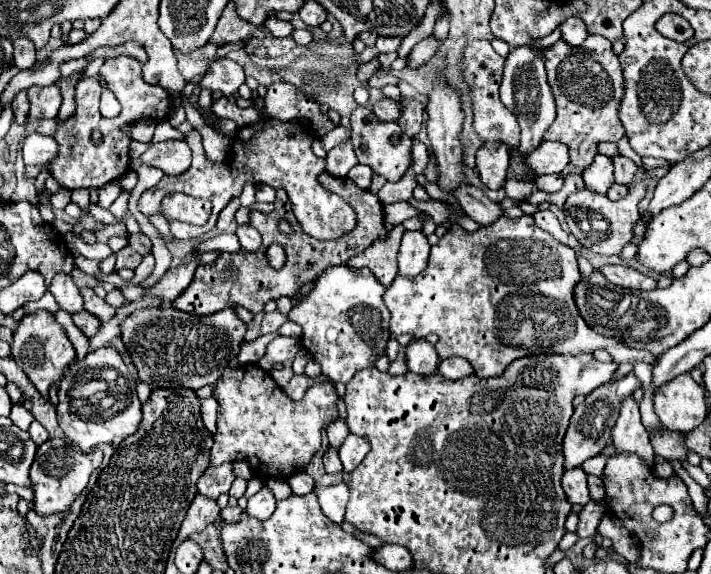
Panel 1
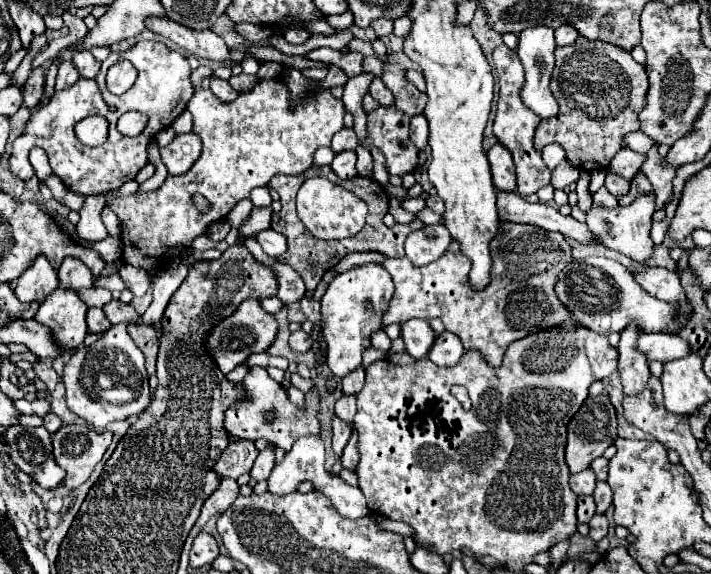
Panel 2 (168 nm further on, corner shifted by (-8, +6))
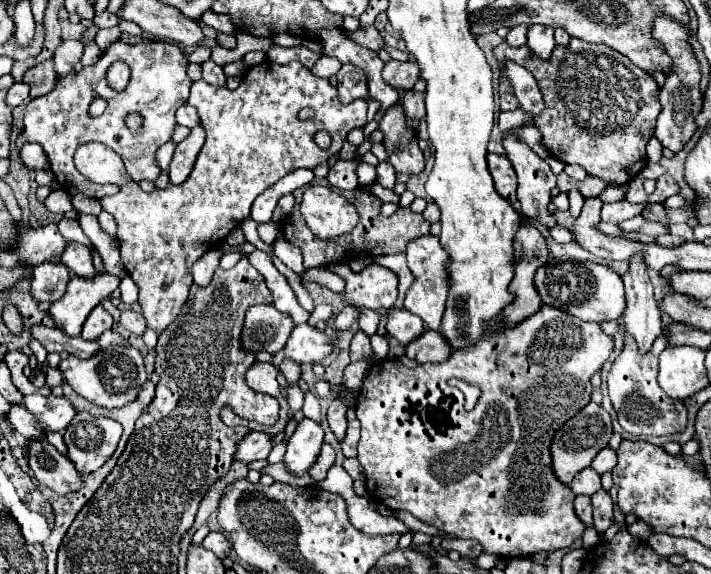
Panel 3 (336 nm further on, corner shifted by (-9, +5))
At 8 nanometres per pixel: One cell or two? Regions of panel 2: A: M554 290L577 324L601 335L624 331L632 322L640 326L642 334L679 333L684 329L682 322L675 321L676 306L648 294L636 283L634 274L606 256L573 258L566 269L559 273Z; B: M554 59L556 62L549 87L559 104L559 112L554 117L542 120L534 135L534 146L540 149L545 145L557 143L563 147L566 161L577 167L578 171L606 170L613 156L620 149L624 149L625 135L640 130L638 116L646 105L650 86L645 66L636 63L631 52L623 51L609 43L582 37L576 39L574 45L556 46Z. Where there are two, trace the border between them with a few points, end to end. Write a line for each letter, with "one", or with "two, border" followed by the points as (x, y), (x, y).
A: one
B: one

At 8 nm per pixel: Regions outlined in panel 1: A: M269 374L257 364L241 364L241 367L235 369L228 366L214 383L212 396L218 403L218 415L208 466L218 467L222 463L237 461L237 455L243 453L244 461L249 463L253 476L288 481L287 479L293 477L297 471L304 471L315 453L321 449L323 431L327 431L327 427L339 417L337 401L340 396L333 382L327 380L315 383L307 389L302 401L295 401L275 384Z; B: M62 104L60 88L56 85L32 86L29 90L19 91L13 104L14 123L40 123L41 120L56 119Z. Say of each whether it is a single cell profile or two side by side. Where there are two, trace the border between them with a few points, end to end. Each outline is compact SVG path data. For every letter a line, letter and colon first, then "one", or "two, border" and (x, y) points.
A: one
B: two, border (26, 91), (29, 104), (26, 121)

